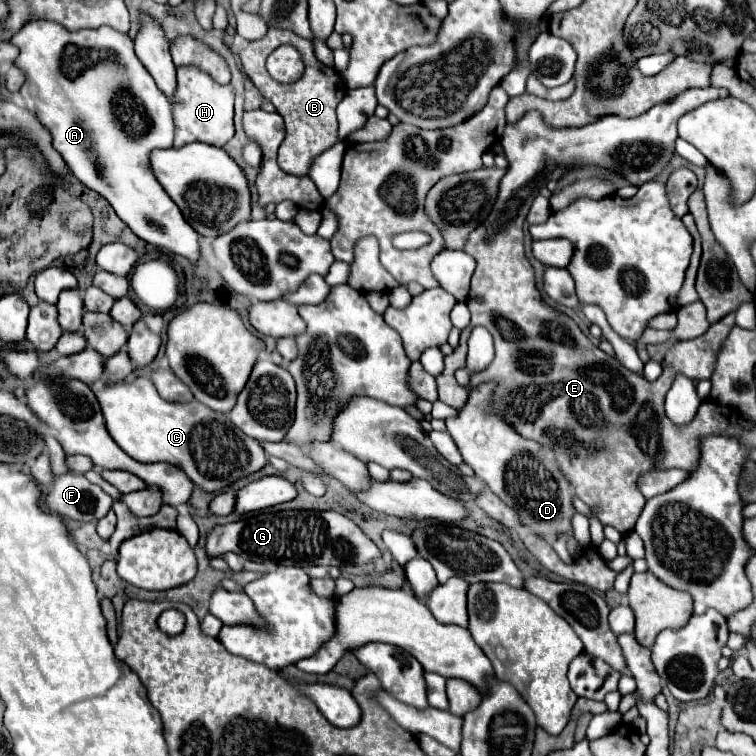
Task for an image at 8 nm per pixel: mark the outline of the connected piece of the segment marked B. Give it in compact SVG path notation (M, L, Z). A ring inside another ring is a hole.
M269 30L265 34L265 38L255 40L255 42L245 40L239 34L225 34L225 44L229 46L231 52L239 50L239 58L241 58L241 64L245 66L245 74L259 88L259 92L269 102L275 104L277 112L285 118L287 136L279 148L279 166L289 174L307 176L311 162L338 142L338 121L335 116L335 108L347 91L341 74L335 68L327 68L317 60L311 40L305 40L289 30ZM281 44L295 46L297 50L301 50L301 56L305 58L305 74L301 80L297 80L293 84L281 84L281 82L273 80L265 70L267 56Z

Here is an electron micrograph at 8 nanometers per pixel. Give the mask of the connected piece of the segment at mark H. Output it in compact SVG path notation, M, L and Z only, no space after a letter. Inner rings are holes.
M179 66L177 68L177 90L171 98L173 104L173 118L175 118L175 126L177 126L177 134L175 134L175 148L181 148L189 142L205 142L205 144L213 144L213 146L223 146L231 140L231 130L235 132L233 124L231 124L231 112L233 112L233 102L235 102L235 88L233 84L219 84L215 82L207 72L203 72L197 66Z

